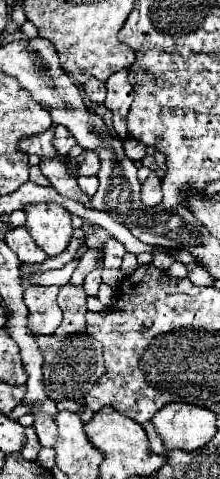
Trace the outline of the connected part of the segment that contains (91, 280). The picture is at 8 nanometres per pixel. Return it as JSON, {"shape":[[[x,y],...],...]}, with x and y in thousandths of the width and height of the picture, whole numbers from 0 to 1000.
{"shape":[[[455,543],[445,547],[445,555],[391,576],[391,585],[382,585],[382,601],[391,601],[391,610],[409,614],[409,618],[436,618],[445,614],[445,601],[455,601],[455,593],[464,593],[464,564],[473,564],[473,543]]]}

